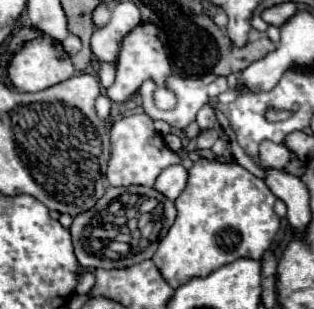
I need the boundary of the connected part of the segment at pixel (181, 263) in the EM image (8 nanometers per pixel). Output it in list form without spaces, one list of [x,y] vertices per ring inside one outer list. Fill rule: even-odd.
[[[198,160],[190,170],[186,190],[176,200],[176,222],[160,242],[152,260],[158,264],[162,276],[172,288],[178,288],[178,284],[184,284],[190,280],[190,276],[206,276],[206,272],[212,272],[214,268],[230,264],[238,258],[260,260],[272,246],[280,228],[274,202],[276,196],[270,192],[264,180],[250,174],[240,164]]]

